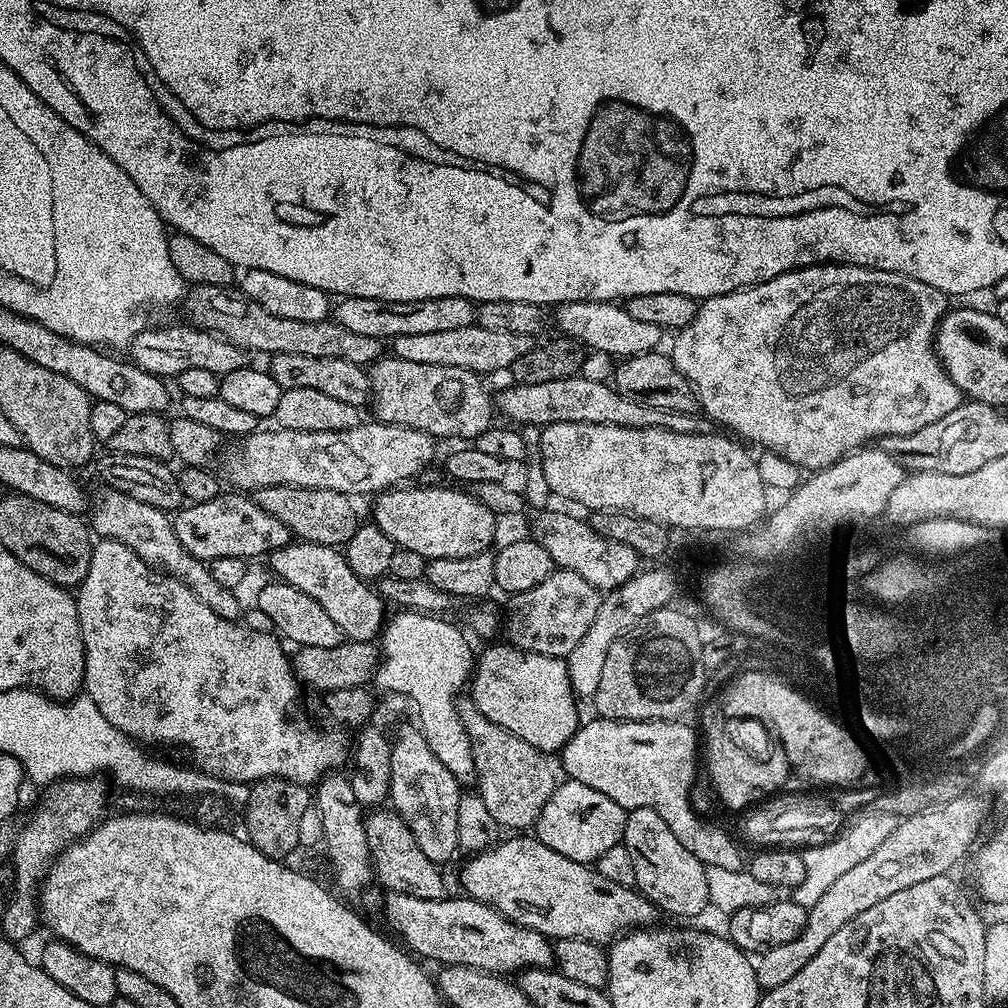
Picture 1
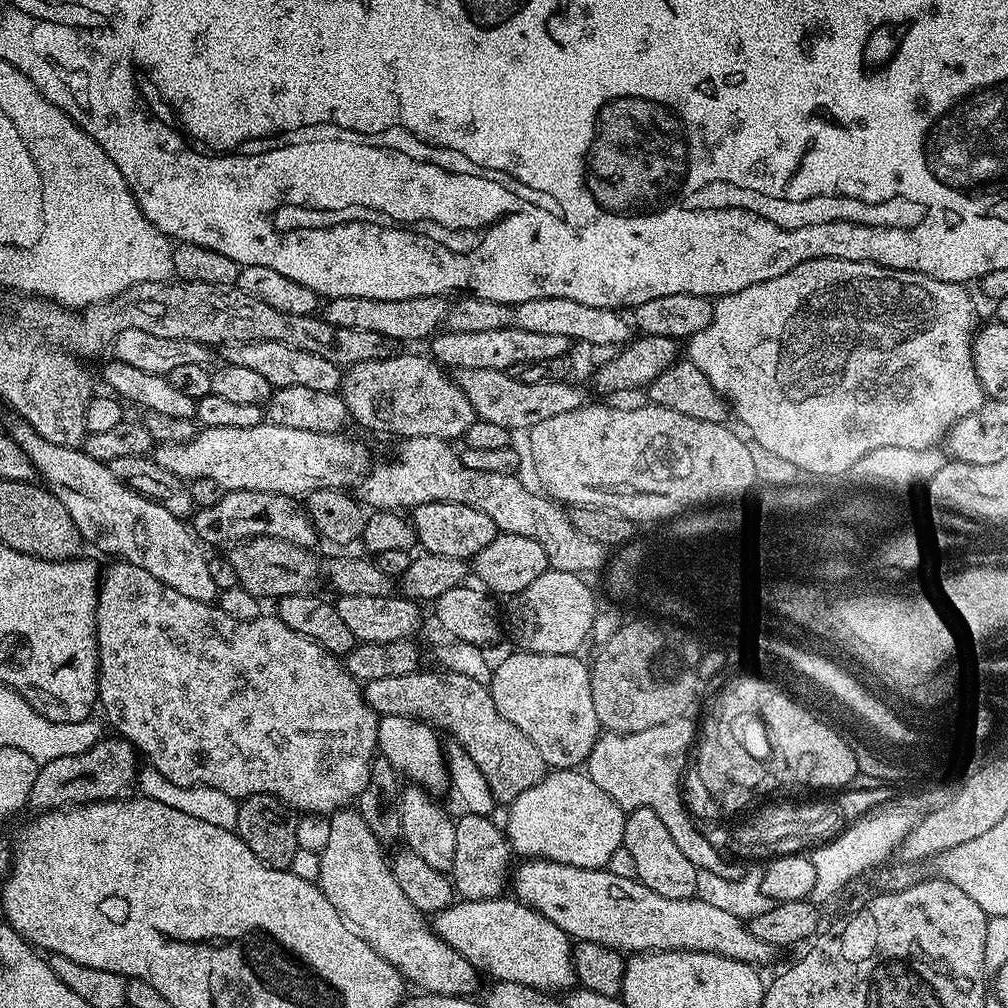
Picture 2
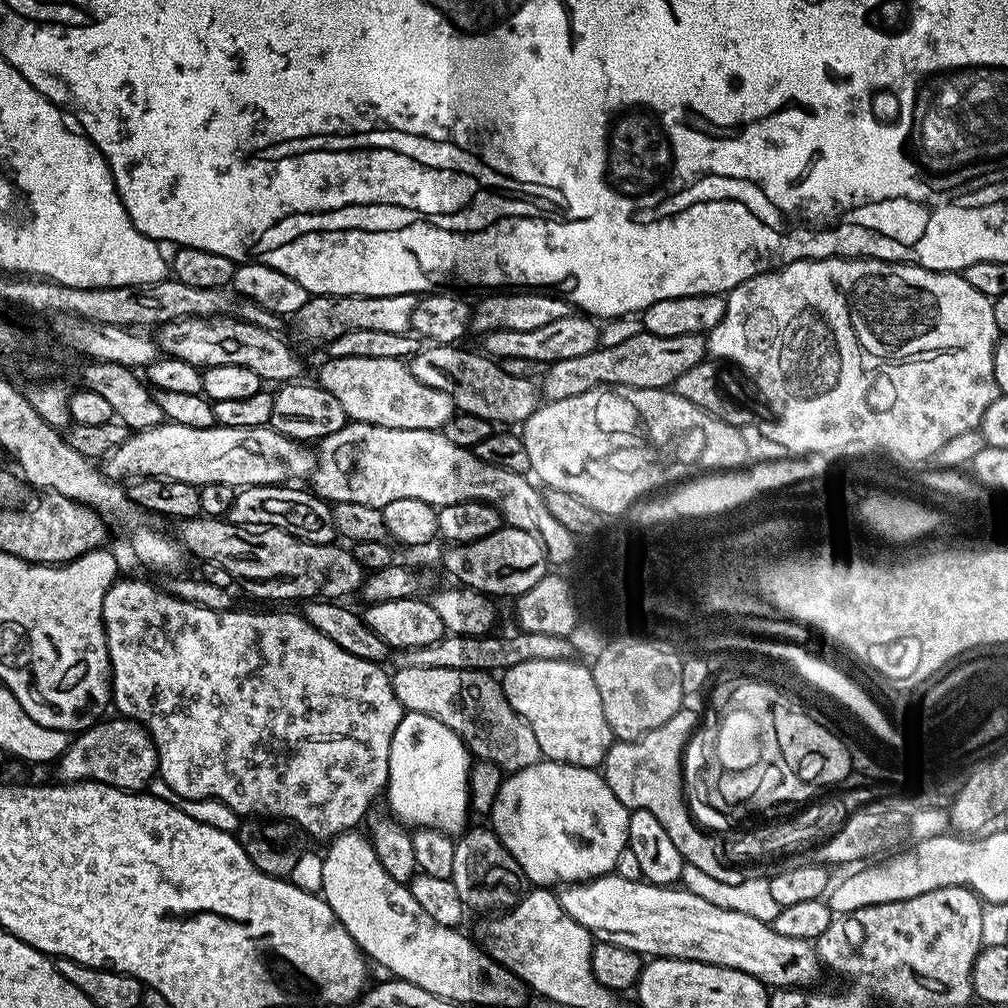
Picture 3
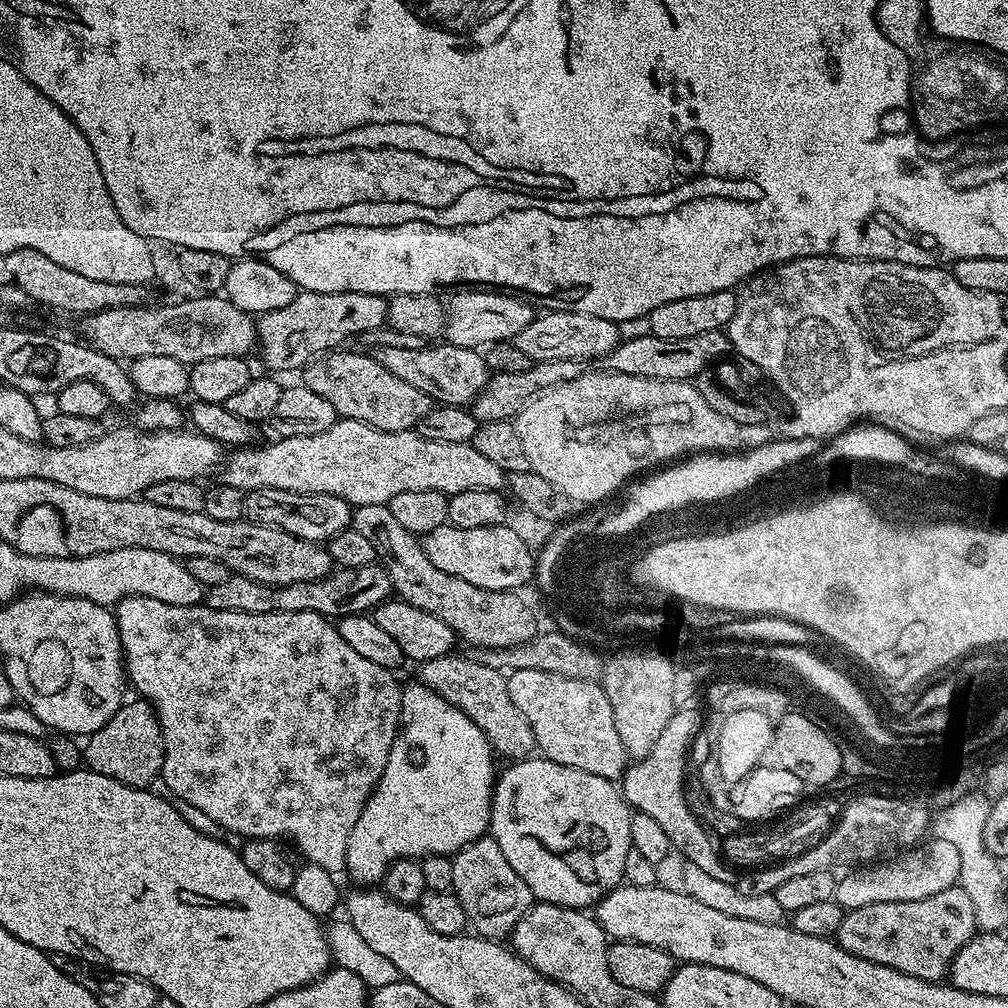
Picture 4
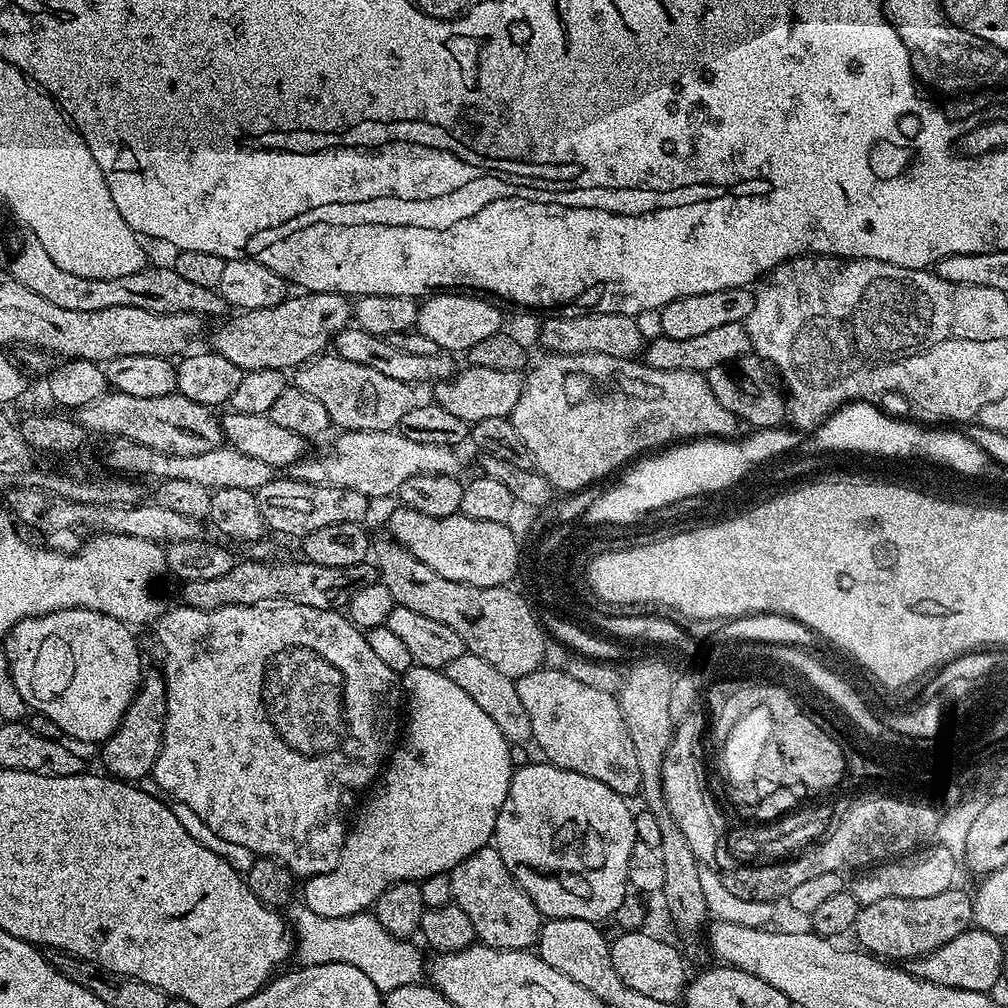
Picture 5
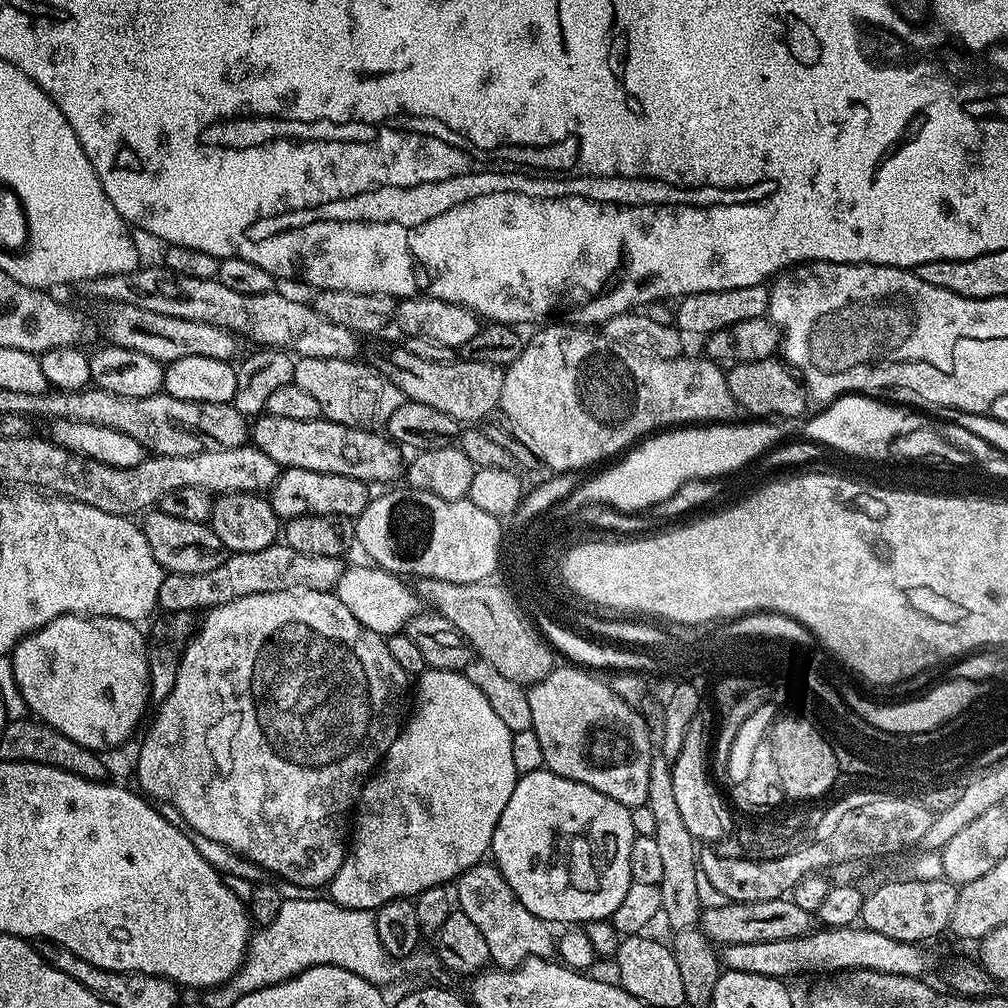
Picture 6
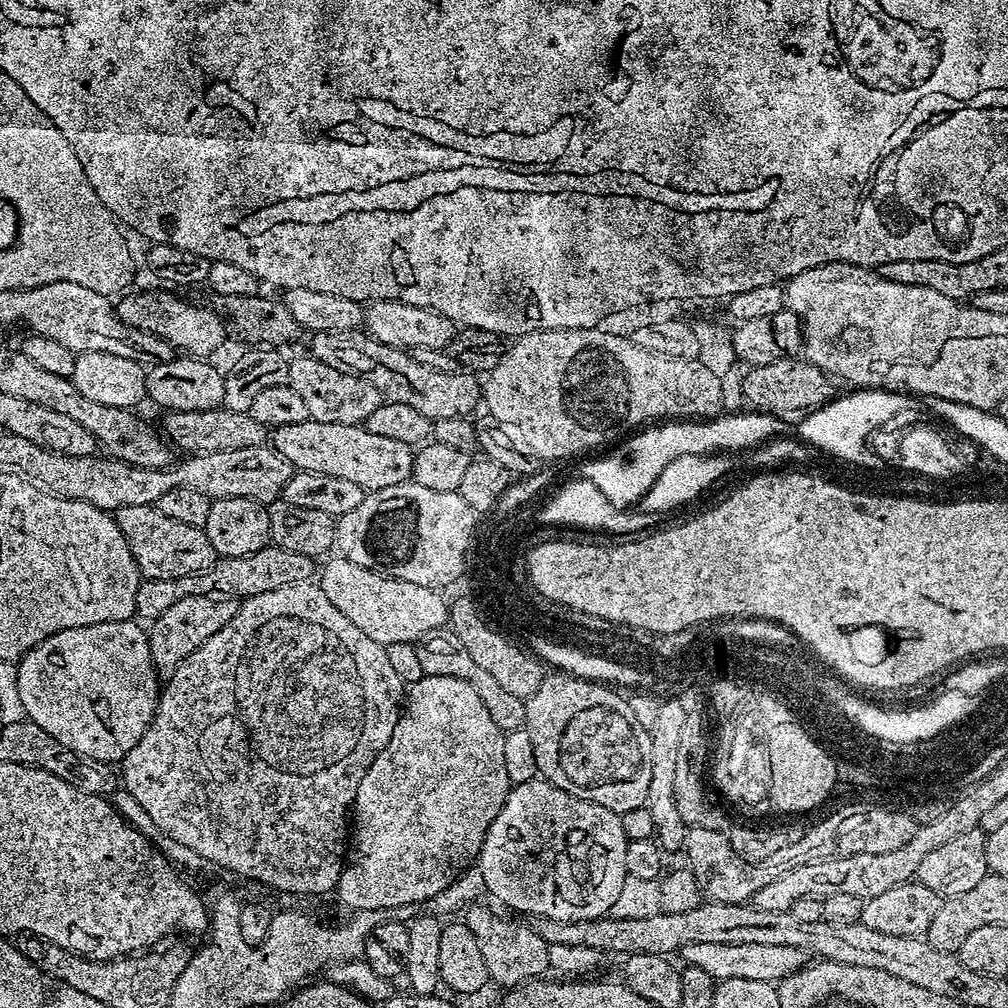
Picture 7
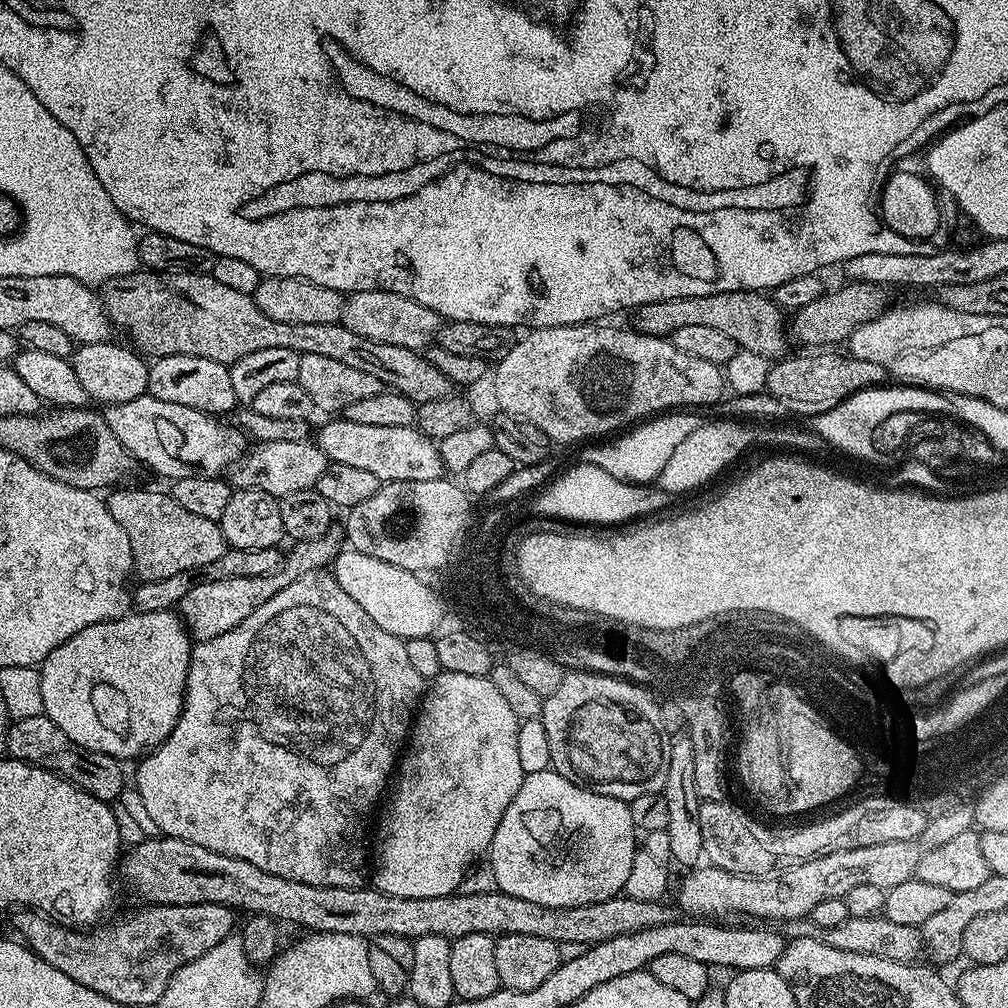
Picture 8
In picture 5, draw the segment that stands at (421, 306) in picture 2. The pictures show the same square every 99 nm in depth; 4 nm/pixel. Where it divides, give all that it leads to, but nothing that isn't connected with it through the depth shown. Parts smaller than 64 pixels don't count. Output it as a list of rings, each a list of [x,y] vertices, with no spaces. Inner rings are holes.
[[[304,292],[296,295],[300,296],[289,295],[278,306],[249,312],[241,311],[233,320],[225,319],[223,321],[225,324],[212,336],[211,351],[220,352],[222,358],[234,362],[234,366],[238,366],[243,373],[266,368],[295,370],[312,357],[321,355],[327,349],[324,348],[327,344],[329,347],[334,334],[349,327],[354,316],[353,305],[350,303],[349,297],[343,296],[340,292]]]

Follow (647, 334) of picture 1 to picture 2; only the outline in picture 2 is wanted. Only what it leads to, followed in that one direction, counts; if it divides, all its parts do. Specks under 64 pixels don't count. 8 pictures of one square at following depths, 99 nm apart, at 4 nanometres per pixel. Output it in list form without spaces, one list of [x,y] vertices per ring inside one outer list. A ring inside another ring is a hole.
[[[534,298],[530,302],[515,305],[514,324],[522,330],[530,330],[530,334],[562,334],[569,342],[581,340],[584,346],[623,346],[633,339],[634,328],[623,320],[621,313],[615,308],[599,308],[586,306],[582,302],[574,302],[574,298]]]

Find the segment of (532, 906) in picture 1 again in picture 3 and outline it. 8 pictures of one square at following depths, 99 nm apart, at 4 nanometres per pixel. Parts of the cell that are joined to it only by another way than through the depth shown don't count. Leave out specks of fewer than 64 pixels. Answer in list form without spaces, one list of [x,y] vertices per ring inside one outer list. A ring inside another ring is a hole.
[[[615,874],[600,876],[597,880],[585,880],[583,884],[570,884],[561,887],[558,892],[562,910],[586,926],[593,941],[614,946],[626,946],[626,950],[639,952],[644,958],[661,960],[689,960],[706,962],[710,966],[722,966],[730,970],[742,970],[750,978],[758,978],[769,989],[808,988],[822,973],[822,965],[816,953],[813,941],[802,938],[786,938],[772,928],[771,923],[759,921],[750,914],[735,910],[724,910],[713,903],[687,891],[683,886],[665,886],[649,884],[643,879],[631,880]]]

